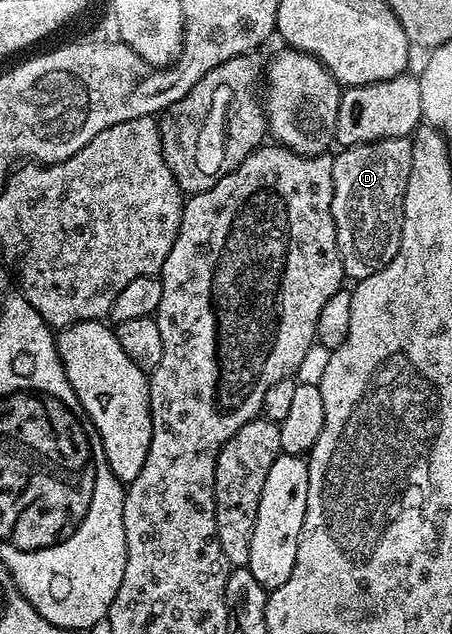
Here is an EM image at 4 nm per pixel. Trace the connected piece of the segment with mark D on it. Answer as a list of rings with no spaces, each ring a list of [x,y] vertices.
[[[388,138],[378,142],[364,142],[358,146],[347,146],[340,151],[341,155],[333,158],[333,195],[331,196],[331,216],[335,220],[335,236],[337,237],[337,247],[339,256],[343,264],[343,272],[346,279],[360,280],[369,278],[375,272],[379,272],[391,260],[395,260],[395,252],[399,252],[401,243],[401,229],[403,228],[403,200],[407,192],[407,176],[411,176],[411,148],[412,141],[409,138]]]

